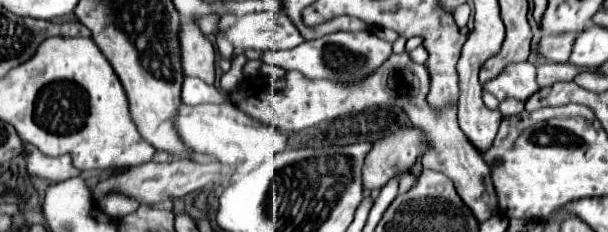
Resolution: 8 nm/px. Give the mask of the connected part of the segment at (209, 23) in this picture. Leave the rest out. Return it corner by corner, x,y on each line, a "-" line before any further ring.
201,16
201,20
197,20
197,24
201,26
201,30
203,30
203,34
205,36
211,36
211,34
215,34
217,32
217,24
219,24
219,18
221,16

